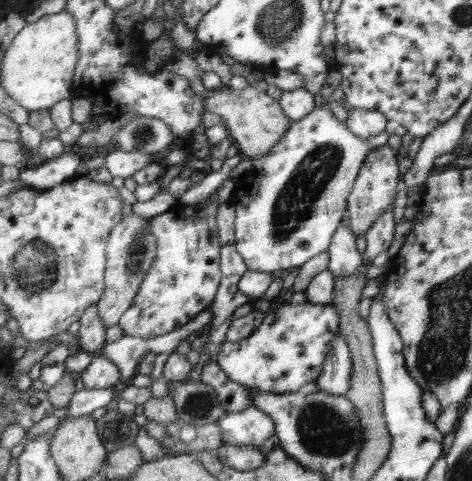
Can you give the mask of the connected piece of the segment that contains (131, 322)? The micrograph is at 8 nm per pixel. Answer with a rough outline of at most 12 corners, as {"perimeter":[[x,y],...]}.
{"perimeter":[[179,200],[151,220],[159,253],[128,335],[170,334],[212,308],[218,207]]}

